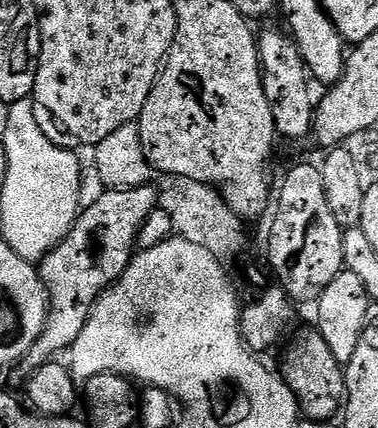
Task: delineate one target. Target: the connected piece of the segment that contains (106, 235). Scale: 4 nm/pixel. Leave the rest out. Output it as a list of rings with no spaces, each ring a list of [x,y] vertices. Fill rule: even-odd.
[[[154,185],[119,187],[101,193],[95,203],[87,202],[81,208],[70,232],[40,262],[40,274],[50,294],[50,316],[44,333],[30,350],[31,368],[51,362],[57,351],[65,352],[80,337],[98,298],[128,269],[136,254],[138,231],[159,206],[159,188]]]

